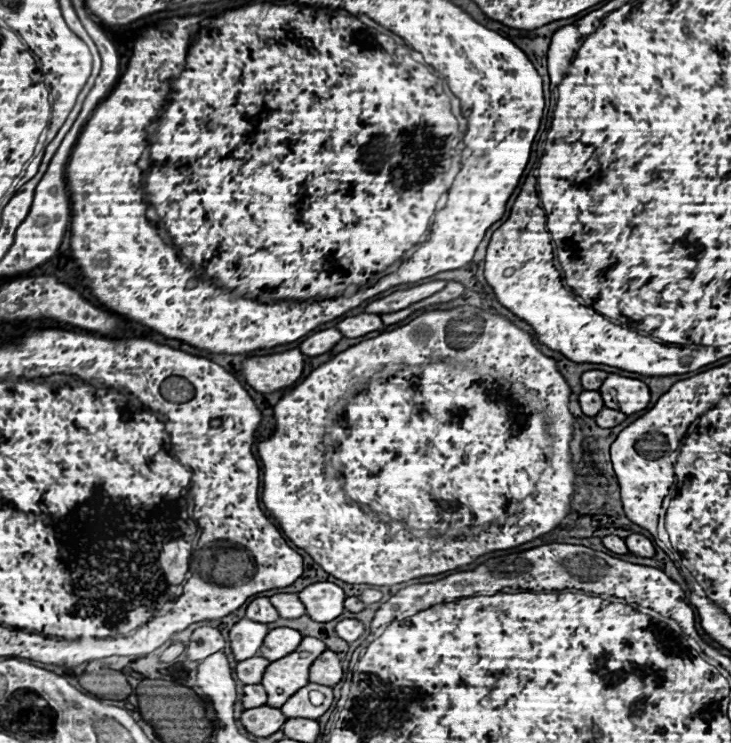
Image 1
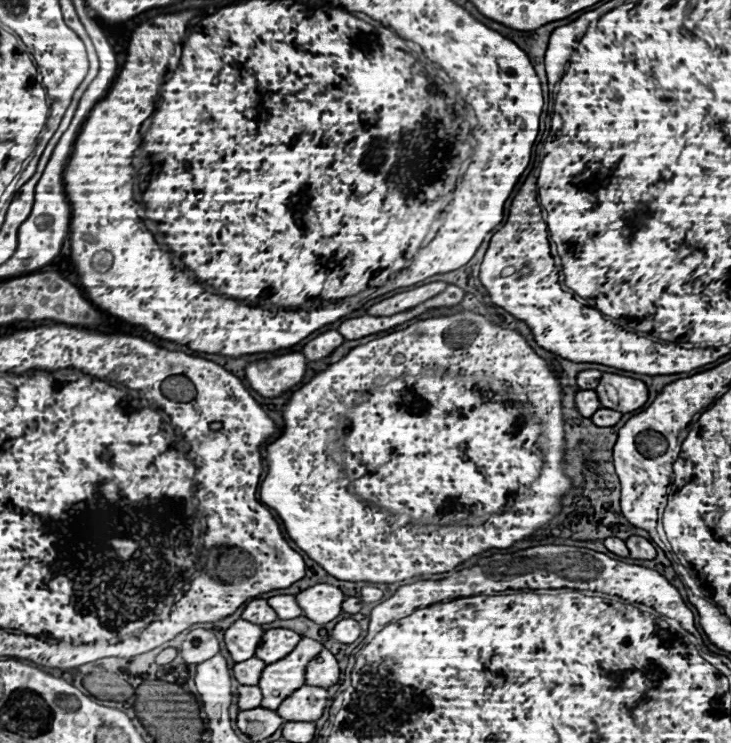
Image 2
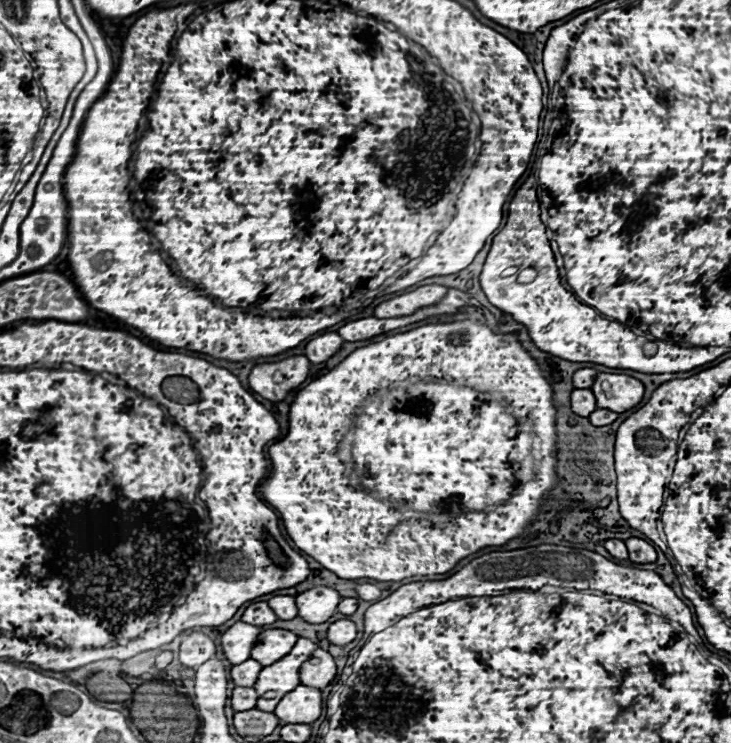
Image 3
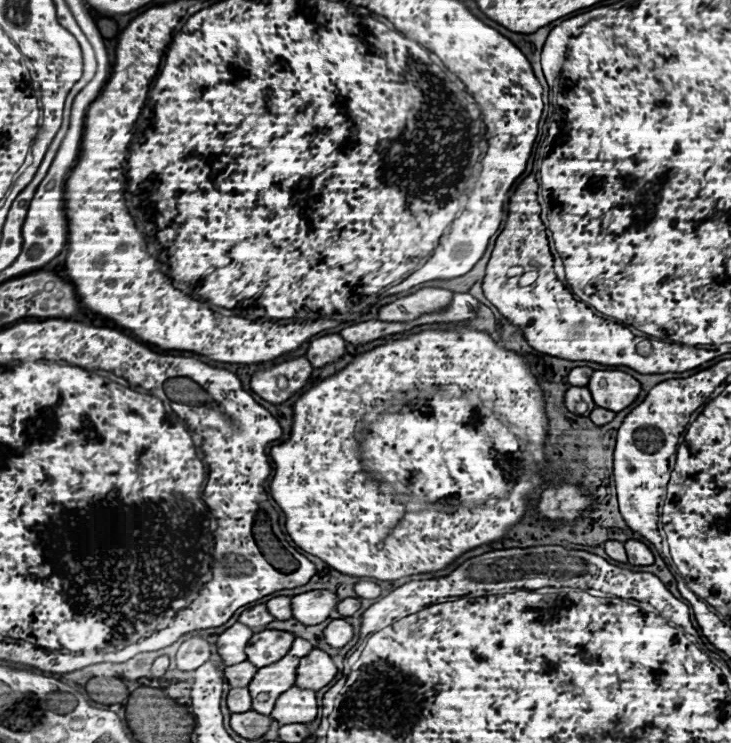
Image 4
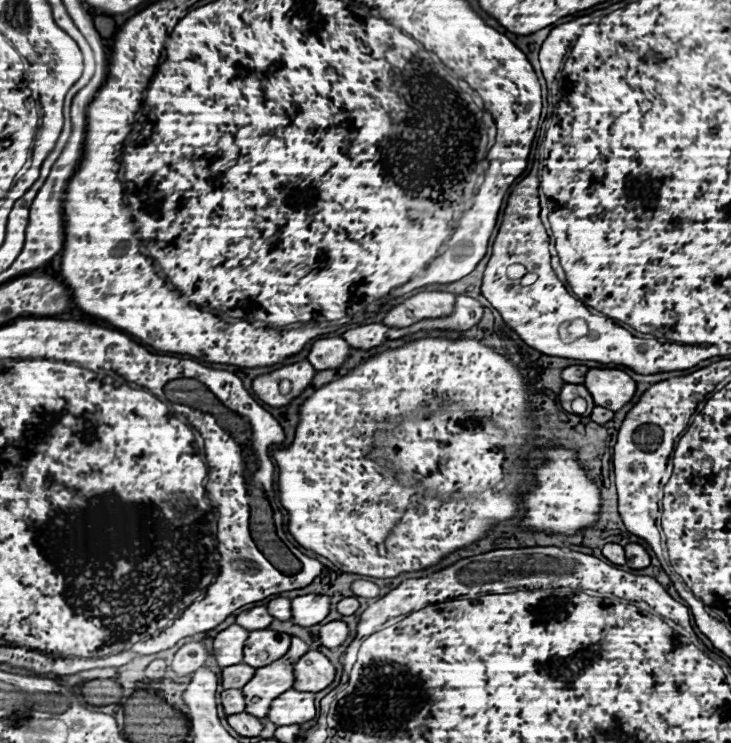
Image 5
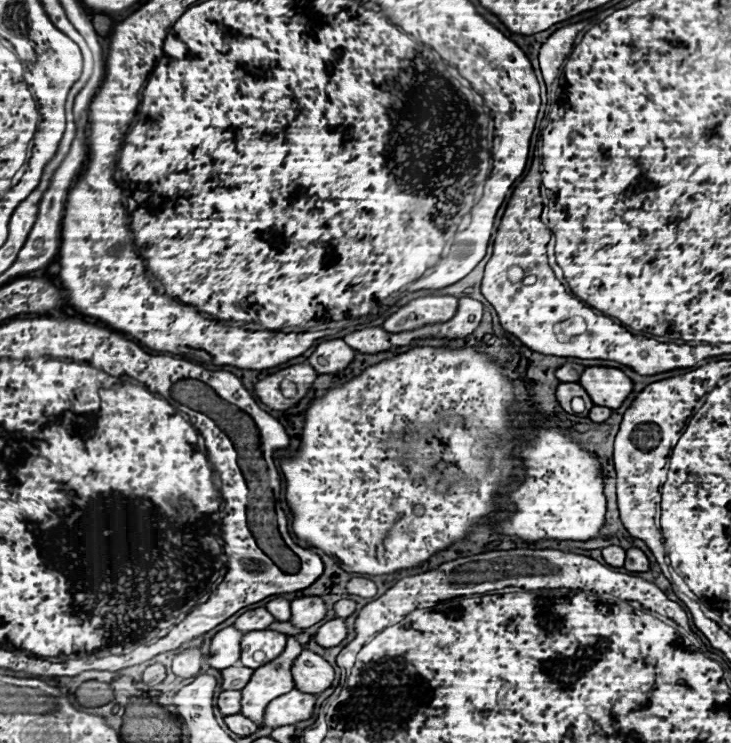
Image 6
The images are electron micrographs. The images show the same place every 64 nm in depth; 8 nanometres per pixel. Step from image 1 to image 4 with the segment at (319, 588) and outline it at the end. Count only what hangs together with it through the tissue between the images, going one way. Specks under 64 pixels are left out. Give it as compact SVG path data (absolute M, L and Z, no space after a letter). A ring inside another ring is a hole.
M310 590L292 598L294 618L308 626L324 622L336 608L336 604L336 594L330 590Z

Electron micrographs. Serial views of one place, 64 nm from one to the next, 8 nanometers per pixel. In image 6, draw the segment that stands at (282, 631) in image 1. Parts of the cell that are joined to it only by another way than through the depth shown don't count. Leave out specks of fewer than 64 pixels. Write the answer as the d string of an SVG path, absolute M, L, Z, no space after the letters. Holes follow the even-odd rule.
M252 630L242 638L240 662L248 668L260 668L284 652L286 640L286 634L274 630Z

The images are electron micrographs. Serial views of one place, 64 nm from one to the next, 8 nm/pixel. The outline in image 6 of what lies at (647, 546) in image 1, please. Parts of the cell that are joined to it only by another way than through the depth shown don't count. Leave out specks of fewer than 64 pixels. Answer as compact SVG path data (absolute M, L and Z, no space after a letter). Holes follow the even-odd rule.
M628 548L626 550L626 564L624 568L630 572L646 572L650 566L646 554L640 548Z

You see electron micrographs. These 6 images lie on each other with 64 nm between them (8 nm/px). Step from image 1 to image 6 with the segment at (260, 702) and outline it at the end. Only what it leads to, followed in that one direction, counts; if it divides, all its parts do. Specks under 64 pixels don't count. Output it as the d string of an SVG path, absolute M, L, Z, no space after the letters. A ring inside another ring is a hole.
M224 690L220 696L218 696L218 708L224 716L232 716L232 714L238 714L242 710L242 694L238 690Z

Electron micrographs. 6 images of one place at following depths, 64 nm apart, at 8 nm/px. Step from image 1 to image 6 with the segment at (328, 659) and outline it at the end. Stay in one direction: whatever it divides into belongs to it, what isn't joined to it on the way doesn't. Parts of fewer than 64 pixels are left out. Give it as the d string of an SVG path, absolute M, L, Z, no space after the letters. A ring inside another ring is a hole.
M304 650L292 666L294 688L302 692L320 694L334 682L334 668L318 654Z

